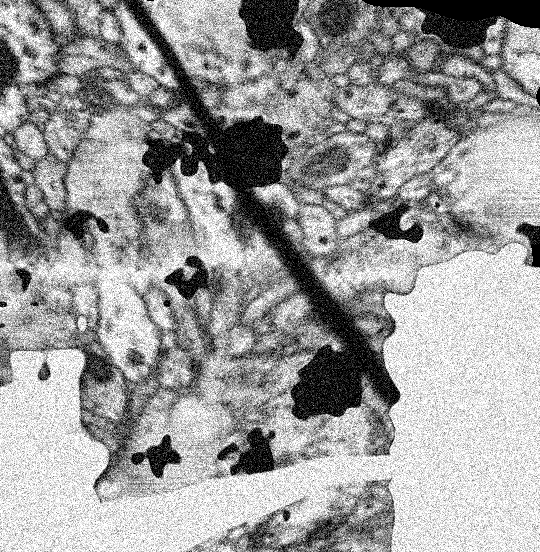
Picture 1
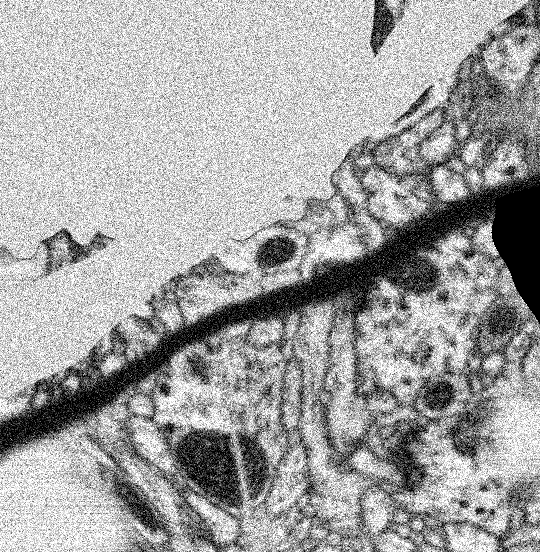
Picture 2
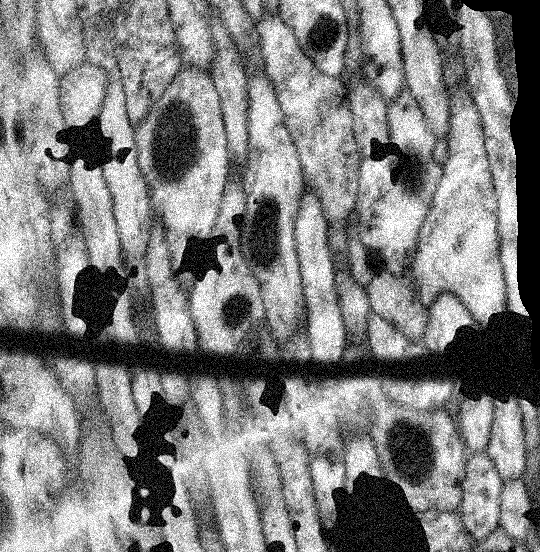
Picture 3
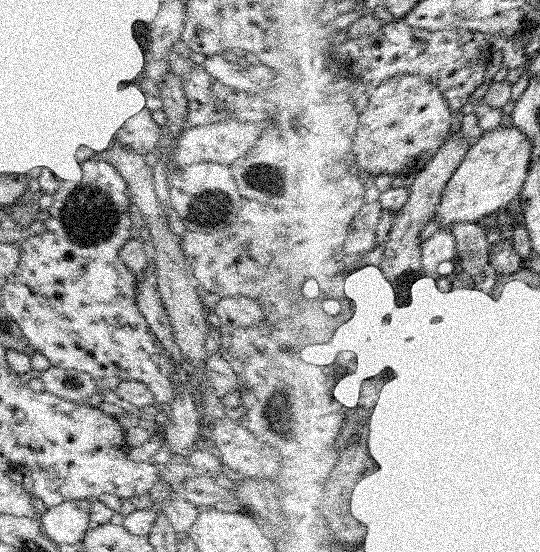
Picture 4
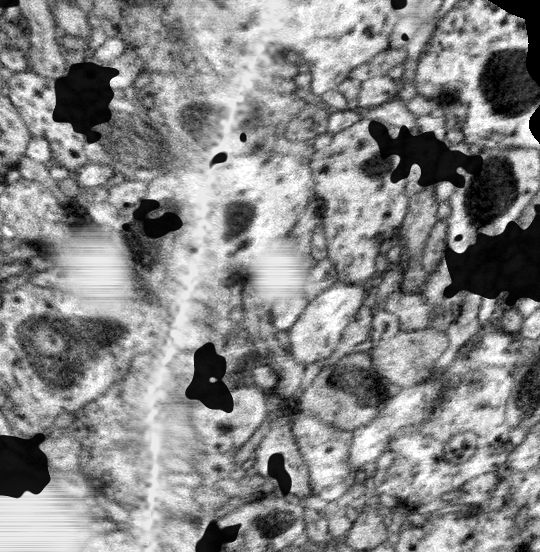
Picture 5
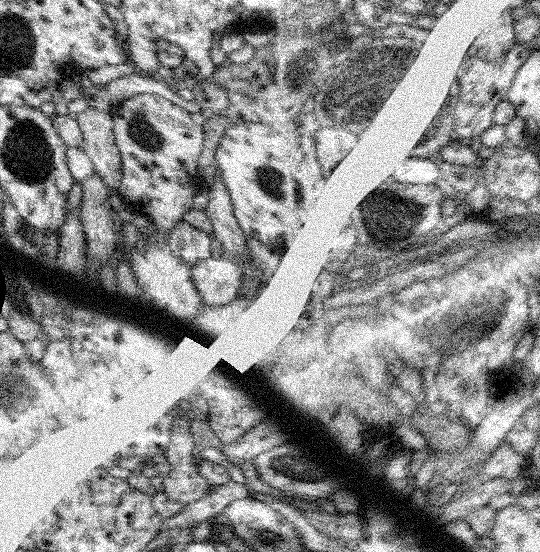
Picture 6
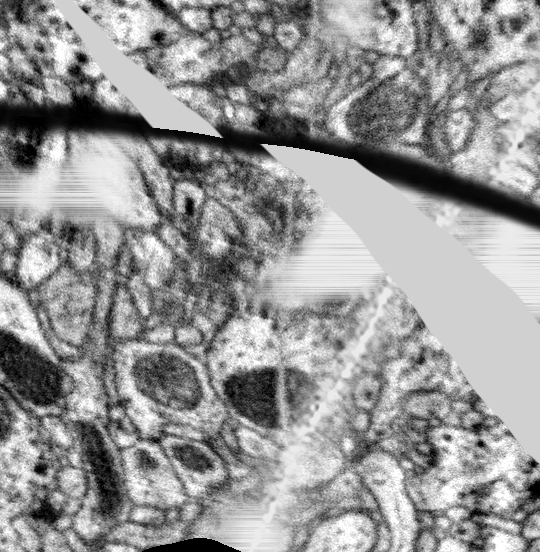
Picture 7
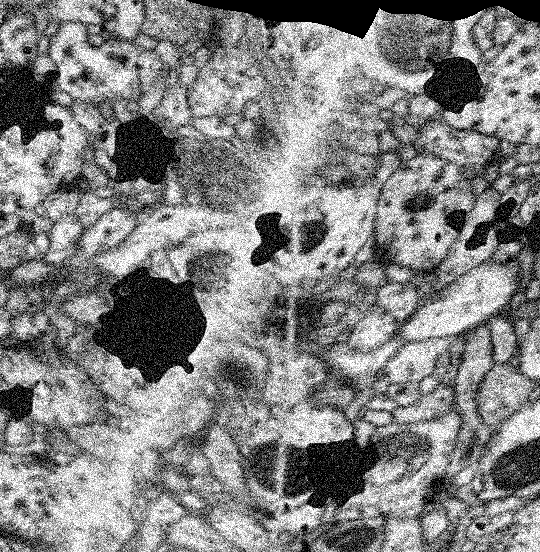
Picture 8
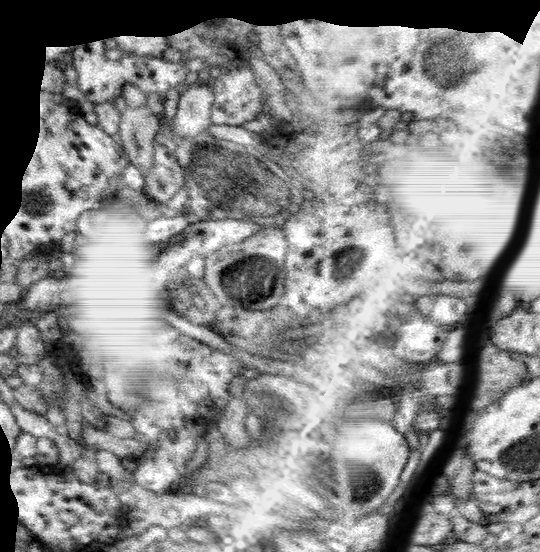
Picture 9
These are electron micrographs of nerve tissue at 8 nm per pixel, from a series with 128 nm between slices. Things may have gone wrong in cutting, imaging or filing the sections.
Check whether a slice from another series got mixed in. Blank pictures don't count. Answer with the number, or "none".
3

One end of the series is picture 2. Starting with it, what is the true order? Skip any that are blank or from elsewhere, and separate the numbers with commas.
2, 4, 7, 8, 9, 6, 5, 1

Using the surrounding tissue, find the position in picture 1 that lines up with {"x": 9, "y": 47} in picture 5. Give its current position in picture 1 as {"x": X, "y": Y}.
{"x": 467, "y": 85}

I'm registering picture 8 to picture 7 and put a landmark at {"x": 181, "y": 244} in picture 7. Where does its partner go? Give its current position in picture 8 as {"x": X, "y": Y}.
{"x": 400, "y": 338}

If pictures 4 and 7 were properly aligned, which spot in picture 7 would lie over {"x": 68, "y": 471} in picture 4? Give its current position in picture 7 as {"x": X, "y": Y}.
{"x": 490, "y": 490}

